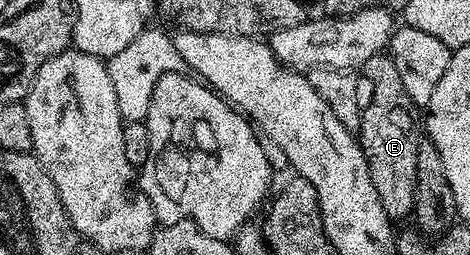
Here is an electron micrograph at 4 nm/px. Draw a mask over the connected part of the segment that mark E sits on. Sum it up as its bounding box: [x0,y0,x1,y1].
[358,53,422,221]

